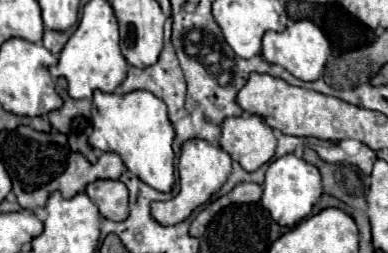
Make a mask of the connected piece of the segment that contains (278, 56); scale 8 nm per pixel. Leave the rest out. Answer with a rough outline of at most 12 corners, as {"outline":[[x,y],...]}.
{"outline":[[311,20],[263,36],[263,58],[321,78],[329,40]]}

